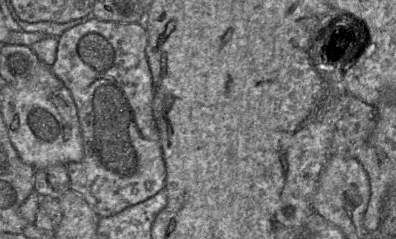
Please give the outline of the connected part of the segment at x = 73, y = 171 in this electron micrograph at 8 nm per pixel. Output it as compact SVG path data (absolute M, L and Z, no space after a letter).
M96 18L73 26L64 31L58 38L56 59L51 68L53 73L71 92L78 113L83 144L82 160L66 165L66 170L70 179L70 189L82 196L99 217L111 216L119 213L130 206L151 198L165 188L166 170L159 133L152 112L153 85L146 56L146 46L147 31L143 23L117 23L102 21Z

